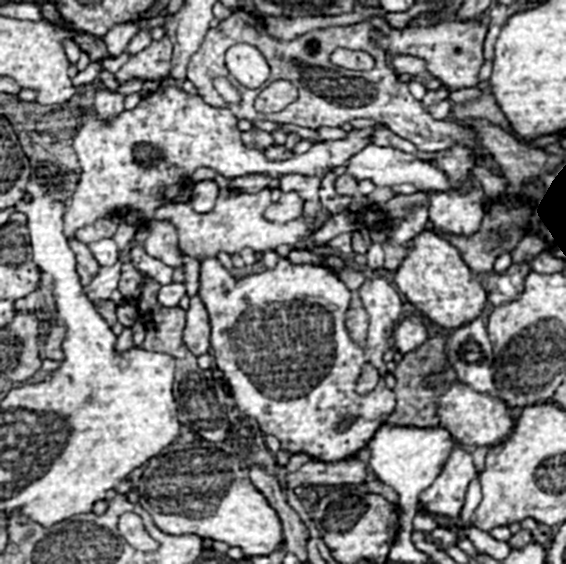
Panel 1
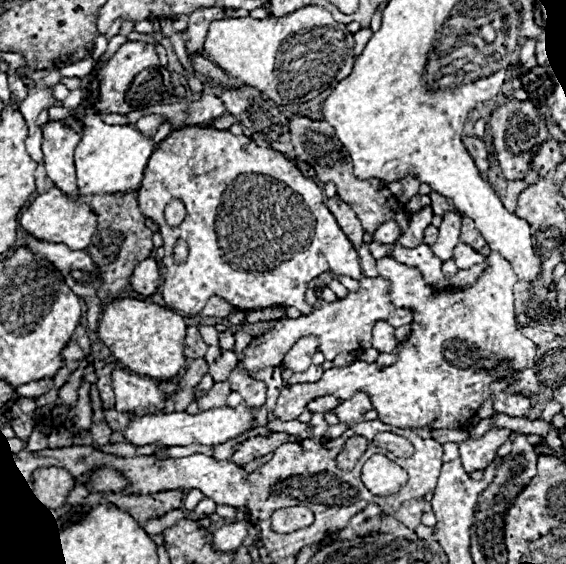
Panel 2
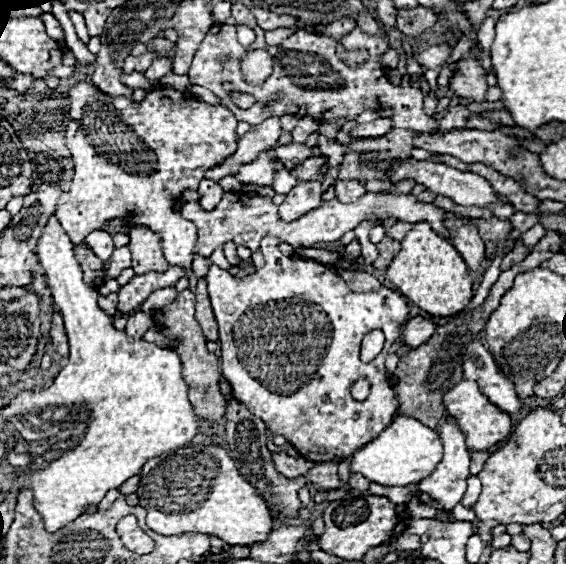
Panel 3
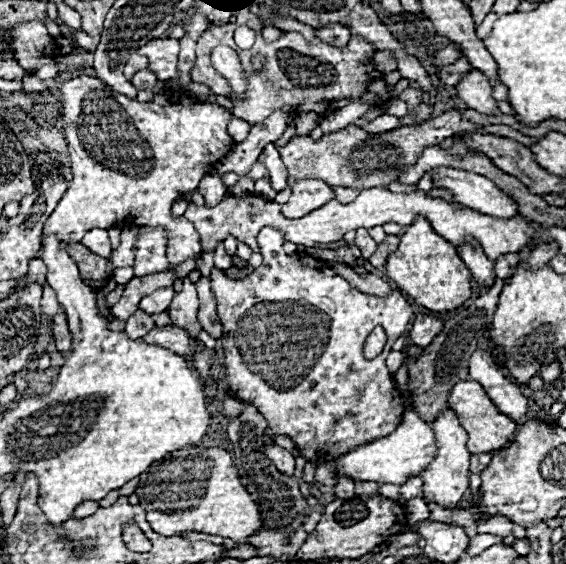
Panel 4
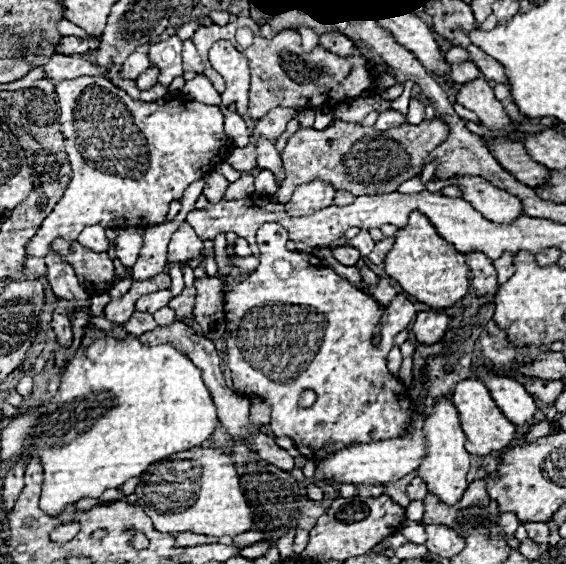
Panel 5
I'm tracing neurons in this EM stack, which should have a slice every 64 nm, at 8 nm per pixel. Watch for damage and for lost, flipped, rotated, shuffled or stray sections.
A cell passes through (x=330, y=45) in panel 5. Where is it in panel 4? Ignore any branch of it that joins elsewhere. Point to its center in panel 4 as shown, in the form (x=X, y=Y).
(x=337, y=35)

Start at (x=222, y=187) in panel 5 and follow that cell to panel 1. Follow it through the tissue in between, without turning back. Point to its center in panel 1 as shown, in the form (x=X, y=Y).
(x=204, y=193)

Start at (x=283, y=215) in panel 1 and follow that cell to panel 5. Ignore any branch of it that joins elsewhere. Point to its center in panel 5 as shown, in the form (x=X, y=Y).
(x=316, y=195)

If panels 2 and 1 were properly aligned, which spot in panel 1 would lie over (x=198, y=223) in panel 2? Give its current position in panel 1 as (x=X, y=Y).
(x=346, y=368)

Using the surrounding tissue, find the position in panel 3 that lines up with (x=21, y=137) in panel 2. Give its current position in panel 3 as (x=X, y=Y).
(x=482, y=506)

